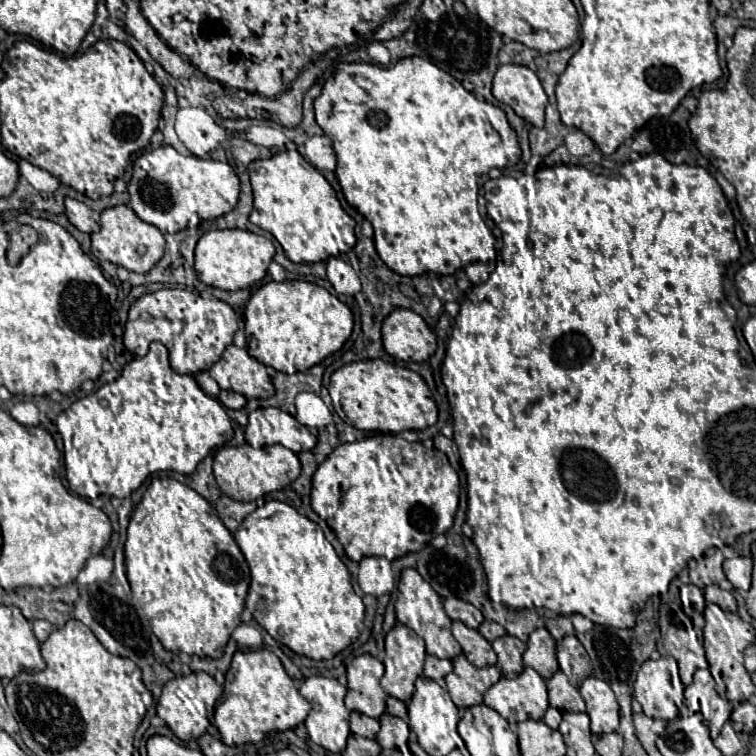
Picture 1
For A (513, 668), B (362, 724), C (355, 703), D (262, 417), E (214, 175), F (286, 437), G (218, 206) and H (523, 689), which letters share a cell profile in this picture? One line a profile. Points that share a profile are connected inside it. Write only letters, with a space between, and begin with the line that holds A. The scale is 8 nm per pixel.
A
B
C
D F
E G
H

